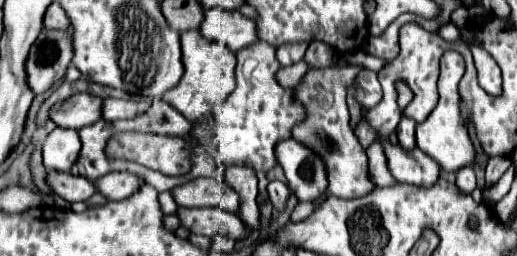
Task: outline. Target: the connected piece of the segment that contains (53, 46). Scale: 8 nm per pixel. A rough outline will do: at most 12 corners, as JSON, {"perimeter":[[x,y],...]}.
{"perimeter":[[44,28],[26,62],[28,86],[42,94],[62,80],[70,32]]}

